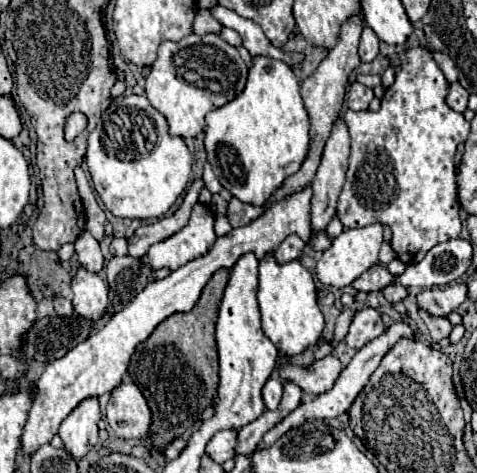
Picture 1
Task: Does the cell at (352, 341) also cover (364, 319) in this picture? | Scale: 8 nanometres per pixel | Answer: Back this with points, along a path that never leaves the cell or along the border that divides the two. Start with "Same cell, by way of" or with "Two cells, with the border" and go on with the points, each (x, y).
Same cell, by way of (354, 328)

